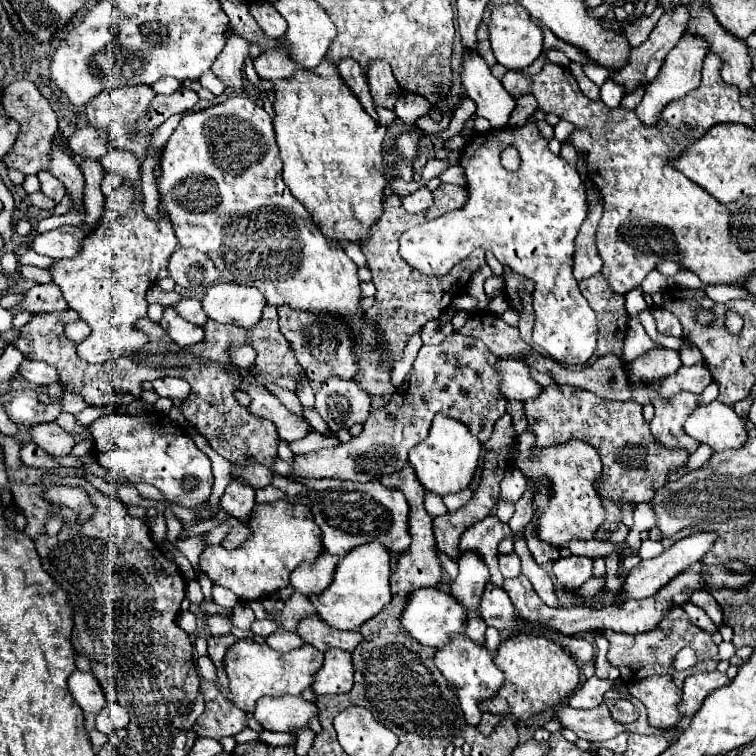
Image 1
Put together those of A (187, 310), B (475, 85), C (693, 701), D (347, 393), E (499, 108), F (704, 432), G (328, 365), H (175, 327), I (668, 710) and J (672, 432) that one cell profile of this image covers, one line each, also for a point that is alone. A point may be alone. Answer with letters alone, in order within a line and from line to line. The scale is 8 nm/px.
A
B E
C
D
F
G
H
I
J

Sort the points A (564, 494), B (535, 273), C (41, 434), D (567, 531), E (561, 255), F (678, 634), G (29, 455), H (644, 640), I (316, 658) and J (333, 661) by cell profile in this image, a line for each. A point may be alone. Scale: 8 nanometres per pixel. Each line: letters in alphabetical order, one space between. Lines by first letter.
A D
B E
C
F H
G
I
J

